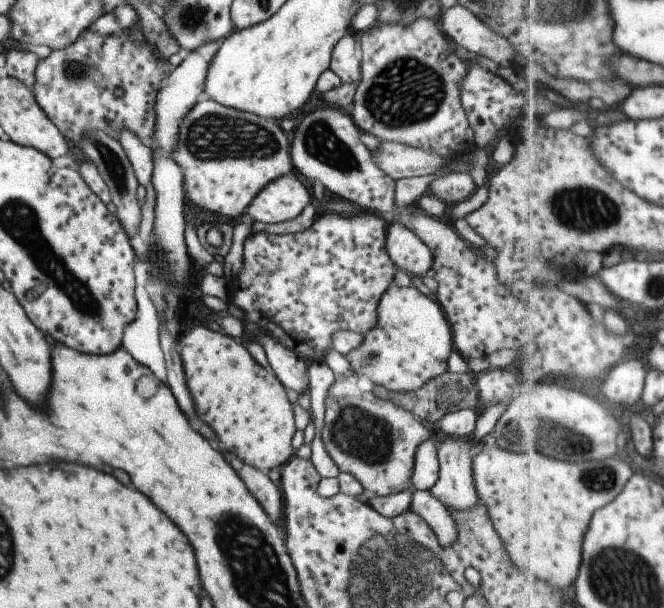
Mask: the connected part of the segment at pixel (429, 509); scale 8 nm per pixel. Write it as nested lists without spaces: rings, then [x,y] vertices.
[[[413,490],[409,508],[427,522],[441,546],[451,546],[457,540],[457,527],[453,518],[428,491]]]

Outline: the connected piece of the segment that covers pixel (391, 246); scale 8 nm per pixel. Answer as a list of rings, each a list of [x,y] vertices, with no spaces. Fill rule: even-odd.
[[[399,222],[387,224],[385,250],[395,267],[409,276],[421,278],[433,266],[429,246],[425,246],[411,230]]]

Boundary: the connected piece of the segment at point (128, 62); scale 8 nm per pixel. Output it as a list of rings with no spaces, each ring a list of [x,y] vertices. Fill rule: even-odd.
[[[135,28],[123,31],[119,36],[99,36],[87,30],[79,34],[77,41],[70,46],[53,49],[47,58],[37,60],[30,91],[45,117],[75,146],[81,142],[83,134],[93,130],[105,132],[113,140],[118,140],[121,130],[129,130],[138,139],[149,138],[154,132],[156,92],[172,68],[168,60],[155,56],[153,46],[145,42],[142,34],[135,34]],[[117,88],[121,90],[119,96],[115,96]]]

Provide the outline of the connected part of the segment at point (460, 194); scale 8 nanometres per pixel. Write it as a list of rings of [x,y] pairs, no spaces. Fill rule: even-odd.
[[[466,171],[439,176],[427,186],[428,189],[431,196],[435,196],[437,200],[455,205],[470,198],[477,191],[477,186],[473,183],[469,172]]]

